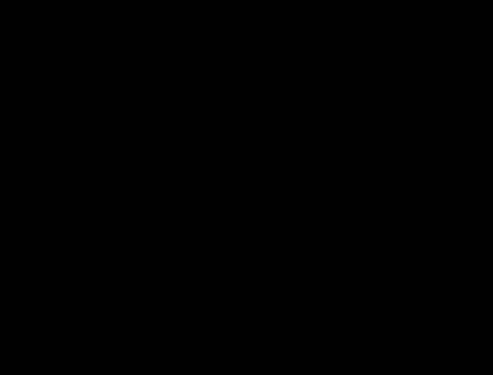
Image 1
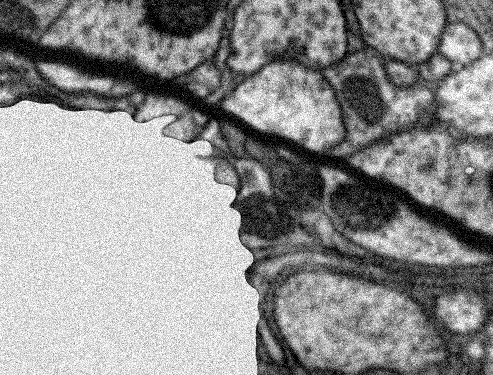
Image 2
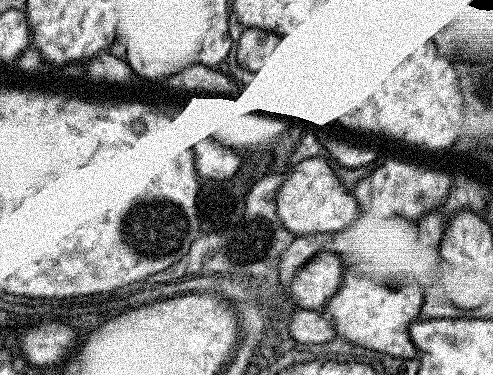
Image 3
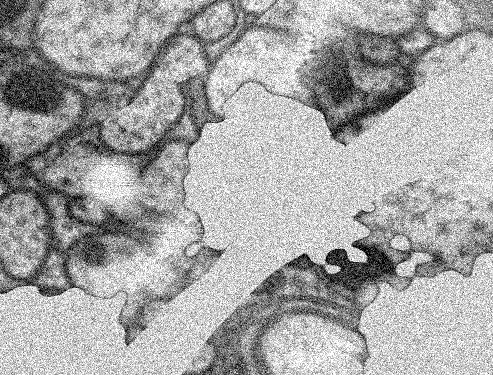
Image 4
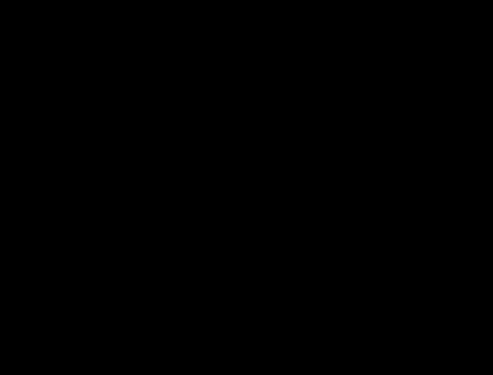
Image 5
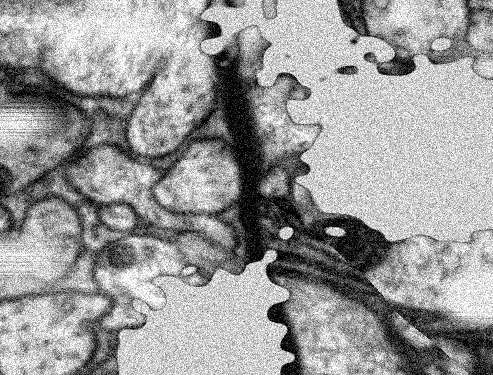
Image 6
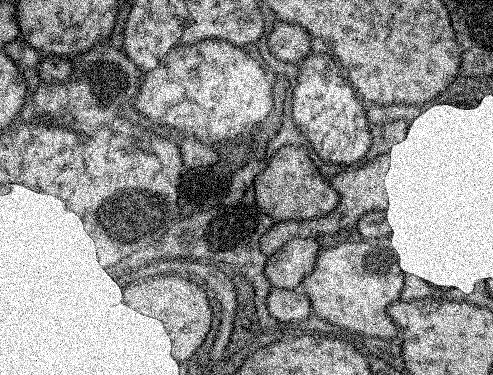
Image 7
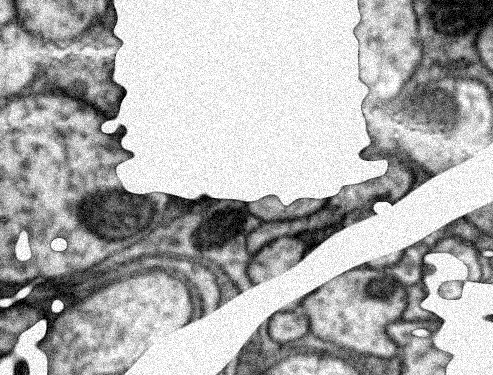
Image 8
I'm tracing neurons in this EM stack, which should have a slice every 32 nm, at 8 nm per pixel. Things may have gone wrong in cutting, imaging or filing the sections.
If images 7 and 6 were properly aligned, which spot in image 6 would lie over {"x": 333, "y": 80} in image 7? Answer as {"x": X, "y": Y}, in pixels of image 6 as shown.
{"x": 174, "y": 69}

